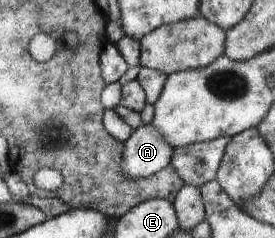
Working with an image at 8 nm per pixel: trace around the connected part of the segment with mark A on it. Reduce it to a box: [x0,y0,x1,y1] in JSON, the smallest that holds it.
[123,123,175,177]

